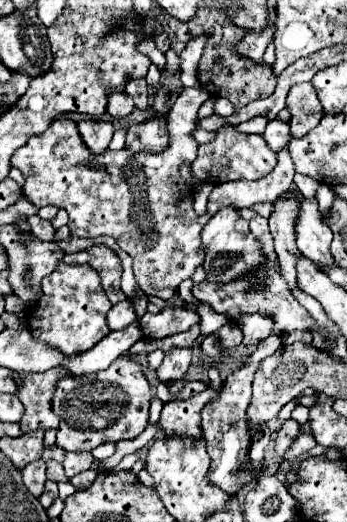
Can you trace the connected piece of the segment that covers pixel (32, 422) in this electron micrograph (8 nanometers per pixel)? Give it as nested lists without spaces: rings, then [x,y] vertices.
[[[57,366],[47,372],[23,374],[19,372],[19,390],[17,396],[25,406],[25,414],[21,418],[21,432],[33,432],[37,428],[57,428],[59,418],[53,414],[51,398],[57,382],[65,376],[71,376],[69,370]]]

